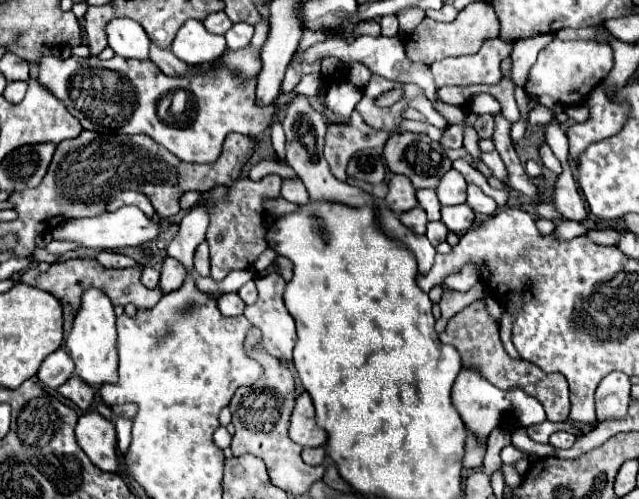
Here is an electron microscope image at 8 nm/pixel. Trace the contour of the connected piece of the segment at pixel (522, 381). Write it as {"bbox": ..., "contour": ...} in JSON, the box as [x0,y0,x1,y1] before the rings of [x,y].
{"bbox":[439,300,569,422],"contour":[[[475,300],[471,306],[457,312],[449,320],[447,330],[443,334],[439,334],[439,340],[443,344],[453,344],[461,352],[463,364],[465,366],[475,366],[497,388],[501,388],[501,390],[519,388],[519,390],[527,392],[529,396],[537,398],[543,404],[545,412],[547,412],[547,420],[563,422],[563,420],[569,418],[569,386],[567,386],[567,378],[563,374],[545,374],[541,368],[537,368],[535,364],[531,364],[527,360],[511,358],[505,352],[503,342],[499,338],[499,320],[495,320],[487,312],[487,304],[483,300]]]}

